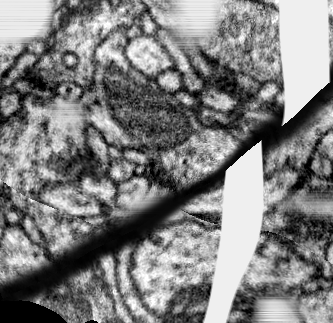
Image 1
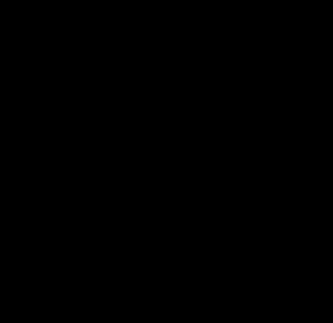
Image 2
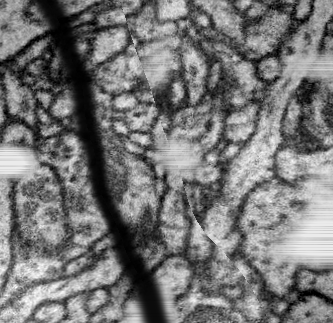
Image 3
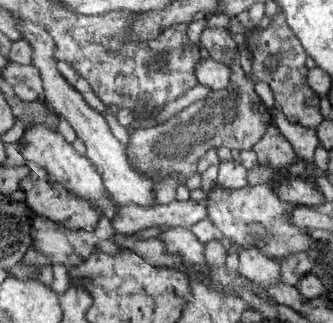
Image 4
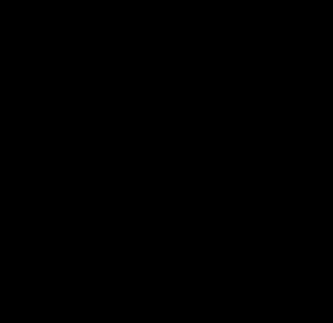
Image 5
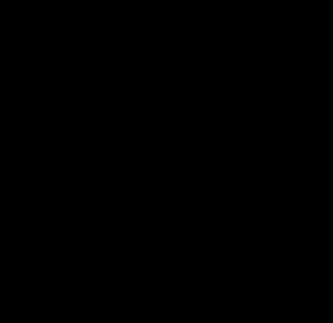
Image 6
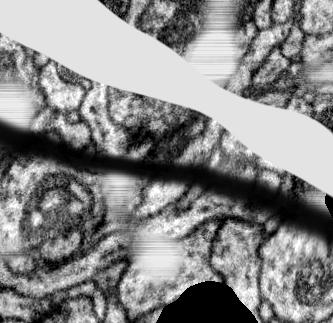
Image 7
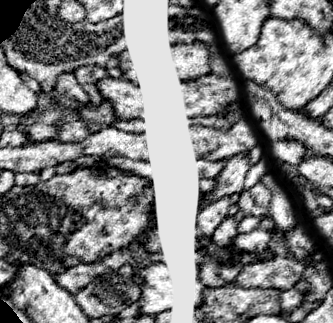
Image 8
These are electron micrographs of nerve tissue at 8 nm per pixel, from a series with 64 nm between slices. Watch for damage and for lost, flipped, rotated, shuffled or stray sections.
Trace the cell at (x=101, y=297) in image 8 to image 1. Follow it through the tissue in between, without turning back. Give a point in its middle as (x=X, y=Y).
(x=126, y=109)

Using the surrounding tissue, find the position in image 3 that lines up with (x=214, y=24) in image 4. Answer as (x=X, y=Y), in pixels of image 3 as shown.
(x=38, y=110)

